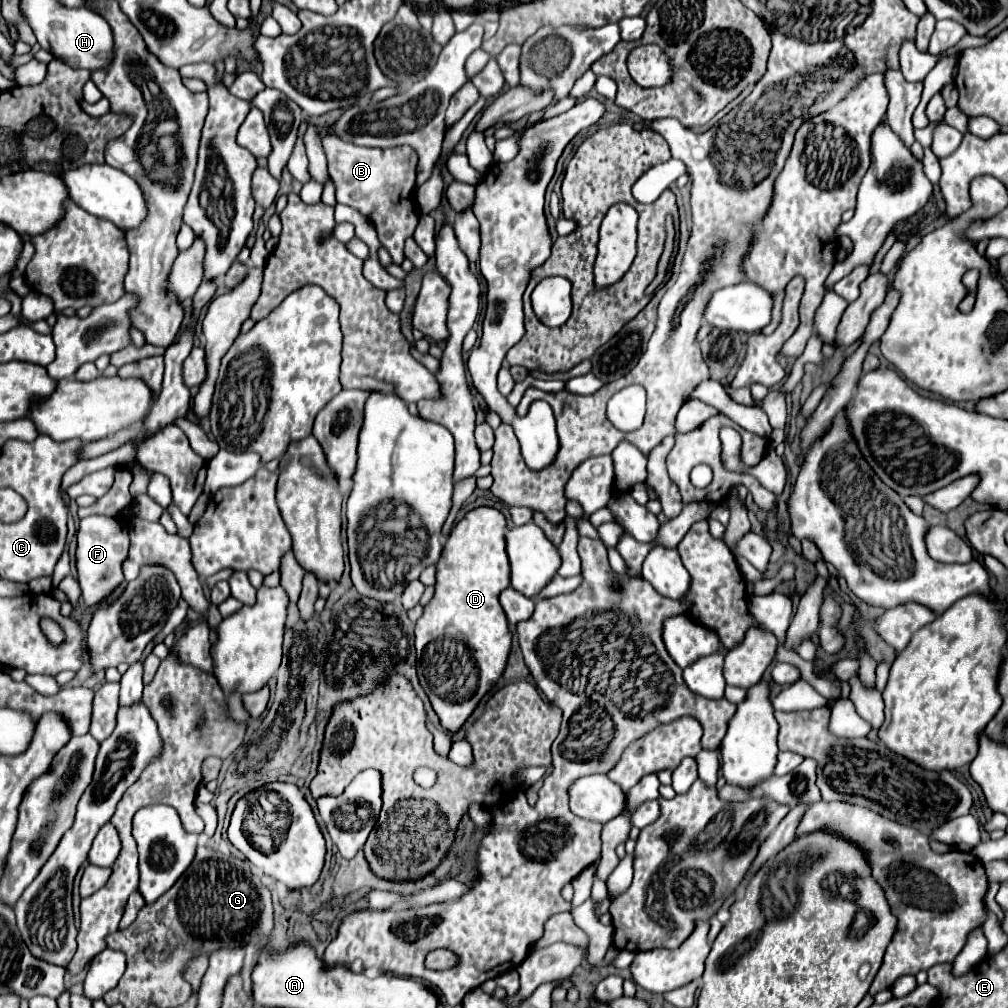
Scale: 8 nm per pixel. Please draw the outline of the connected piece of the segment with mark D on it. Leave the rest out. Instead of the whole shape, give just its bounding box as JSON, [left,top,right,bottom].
[415,507,511,731]

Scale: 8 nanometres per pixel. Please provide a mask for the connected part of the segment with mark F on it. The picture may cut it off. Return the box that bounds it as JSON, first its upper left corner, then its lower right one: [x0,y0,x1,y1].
[77,515,129,607]

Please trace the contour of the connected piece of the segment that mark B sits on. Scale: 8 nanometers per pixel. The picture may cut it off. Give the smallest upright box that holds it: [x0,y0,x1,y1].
[323,135,419,265]

